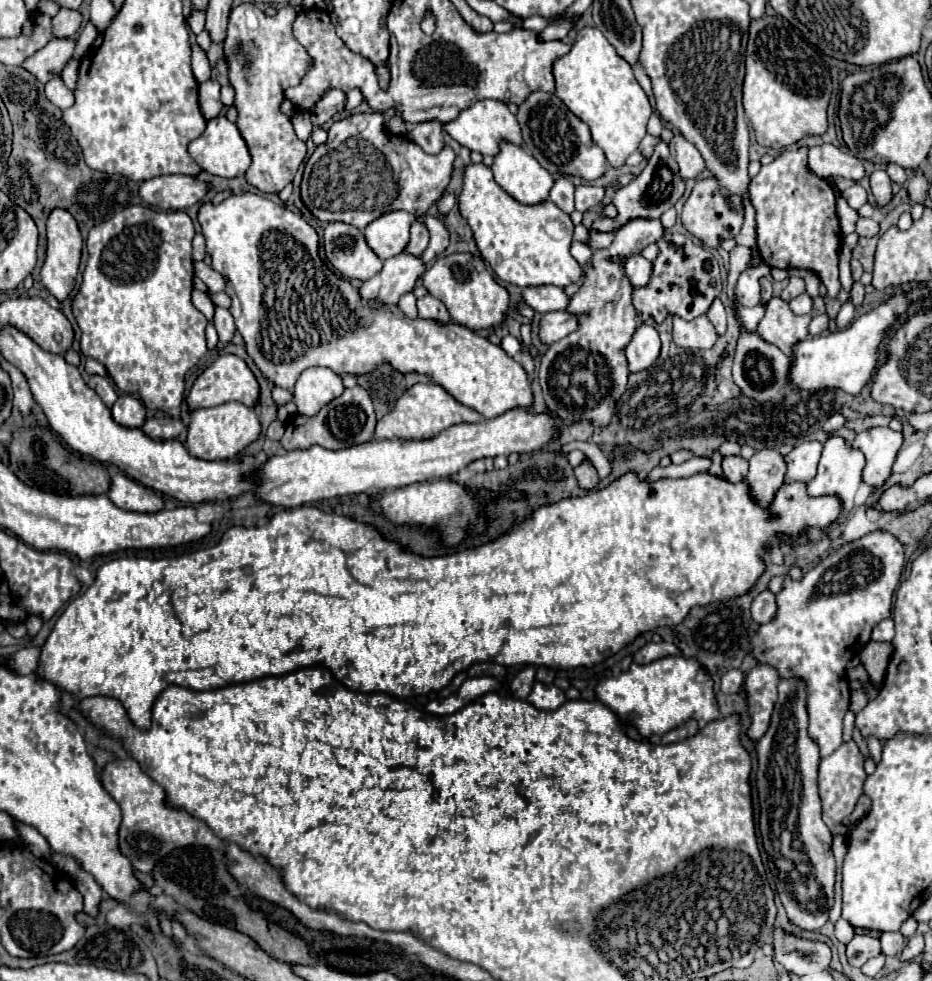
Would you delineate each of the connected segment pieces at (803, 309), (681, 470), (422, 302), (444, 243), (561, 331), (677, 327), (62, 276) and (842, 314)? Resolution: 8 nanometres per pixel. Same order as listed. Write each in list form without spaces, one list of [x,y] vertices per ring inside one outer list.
[[[800,294],[790,302],[790,308],[794,314],[810,314],[812,310],[812,300],[808,294]]]
[[[692,456],[690,460],[686,460],[684,464],[680,466],[674,466],[670,464],[668,468],[660,468],[656,466],[650,474],[646,474],[642,480],[644,482],[656,482],[660,478],[688,478],[688,476],[694,476],[698,472],[706,472],[710,468],[710,460],[708,458],[698,458],[698,456]]]
[[[430,294],[418,300],[418,314],[420,314],[420,318],[436,320],[438,324],[448,324],[450,322],[450,314],[448,314],[446,306]]]
[[[430,216],[430,218],[424,220],[424,224],[426,224],[428,232],[430,232],[430,244],[422,254],[422,262],[426,266],[430,266],[434,262],[434,258],[438,258],[448,248],[450,242],[448,242],[448,230],[446,230],[446,226],[444,226],[444,222],[440,218]]]
[[[562,310],[544,314],[542,320],[538,322],[538,338],[542,344],[554,344],[562,340],[566,334],[576,330],[578,320],[572,314],[566,314]]]
[[[678,316],[672,318],[672,340],[680,348],[692,348],[692,350],[708,350],[718,340],[718,334],[712,326],[712,322],[706,316],[698,316],[694,320],[682,320]]]
[[[52,210],[48,224],[46,224],[46,232],[48,232],[48,254],[44,260],[44,266],[40,270],[40,280],[44,284],[44,288],[58,300],[64,302],[76,282],[76,274],[78,274],[78,264],[80,264],[80,256],[82,256],[82,236],[78,230],[76,220],[72,218],[70,212],[66,210]]]
[[[848,298],[848,300],[842,304],[840,312],[838,312],[838,318],[836,318],[836,326],[842,330],[842,328],[846,328],[846,326],[852,322],[852,318],[854,318],[854,304],[852,304],[852,300]]]

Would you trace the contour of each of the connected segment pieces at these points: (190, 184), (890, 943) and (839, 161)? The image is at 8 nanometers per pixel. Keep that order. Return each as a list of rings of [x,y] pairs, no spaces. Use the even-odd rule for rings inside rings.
[[[166,174],[144,180],[140,184],[138,196],[162,210],[184,210],[198,204],[208,194],[208,184],[184,174]]]
[[[882,932],[880,944],[882,944],[882,952],[884,954],[896,956],[904,948],[904,936],[900,932]]]
[[[822,144],[822,146],[810,148],[808,164],[818,176],[822,176],[826,180],[834,178],[834,176],[844,176],[844,178],[858,182],[866,176],[862,160],[858,160],[850,152],[844,152],[842,148],[836,148],[832,144]]]

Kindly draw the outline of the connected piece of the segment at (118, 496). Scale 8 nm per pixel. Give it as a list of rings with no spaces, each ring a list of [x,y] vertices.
[[[124,474],[112,476],[112,484],[110,484],[106,496],[122,510],[158,512],[164,508],[164,498],[158,492],[142,486],[140,482],[132,480]]]

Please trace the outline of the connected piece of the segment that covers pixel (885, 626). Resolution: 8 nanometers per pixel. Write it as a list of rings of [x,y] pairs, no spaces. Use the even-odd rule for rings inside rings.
[[[888,618],[884,622],[880,622],[874,630],[872,630],[872,640],[874,642],[890,642],[894,638],[894,622]]]

